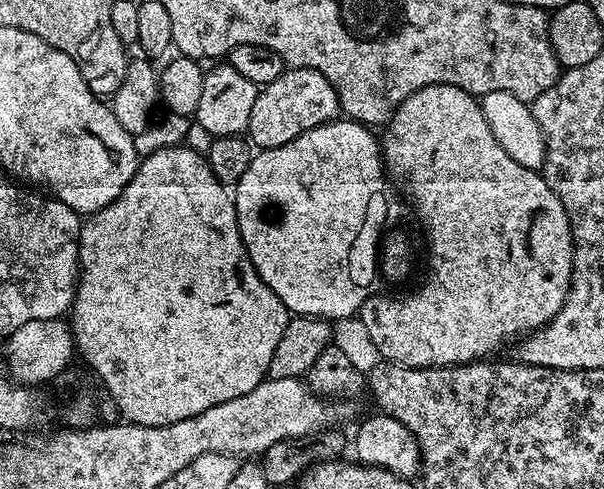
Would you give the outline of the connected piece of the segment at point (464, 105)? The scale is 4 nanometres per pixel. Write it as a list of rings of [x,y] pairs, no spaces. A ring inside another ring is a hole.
[[[428,85],[412,97],[399,105],[394,111],[390,122],[385,124],[380,135],[382,149],[382,161],[386,165],[387,172],[398,178],[404,194],[410,198],[422,227],[426,230],[426,263],[430,266],[430,272],[426,280],[415,289],[411,295],[378,295],[371,293],[364,301],[360,312],[362,327],[370,338],[370,343],[379,351],[381,358],[387,363],[399,363],[405,367],[455,367],[461,363],[477,363],[491,358],[493,351],[498,351],[505,345],[506,339],[513,335],[525,336],[531,331],[537,331],[564,305],[566,295],[570,291],[570,274],[574,268],[574,238],[570,228],[570,215],[560,205],[560,197],[552,193],[546,176],[520,165],[520,161],[512,161],[508,153],[504,153],[500,141],[492,134],[492,129],[484,117],[484,109],[481,102],[475,96],[468,94],[464,89],[456,89],[456,85]]]

